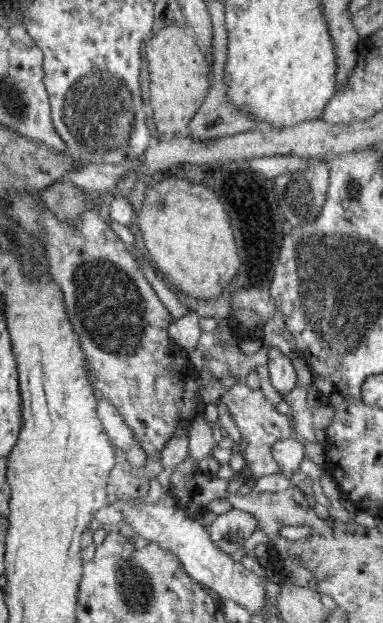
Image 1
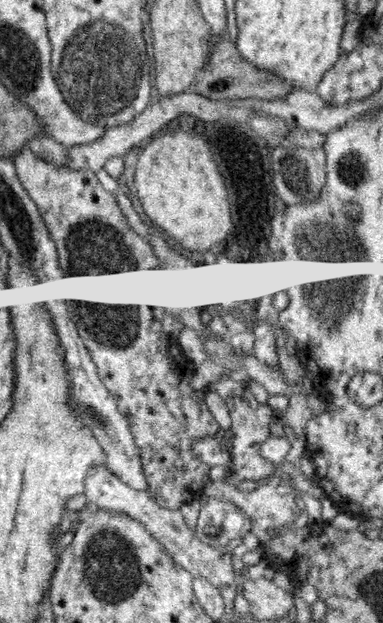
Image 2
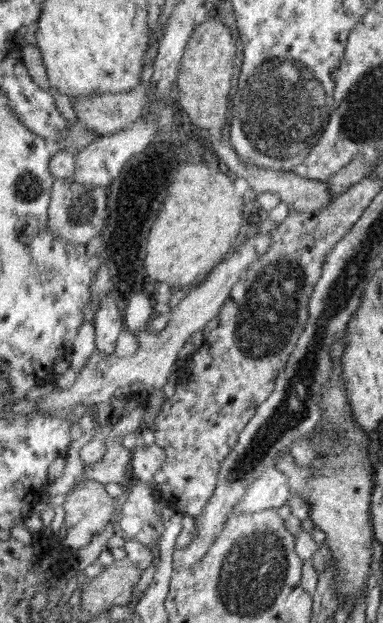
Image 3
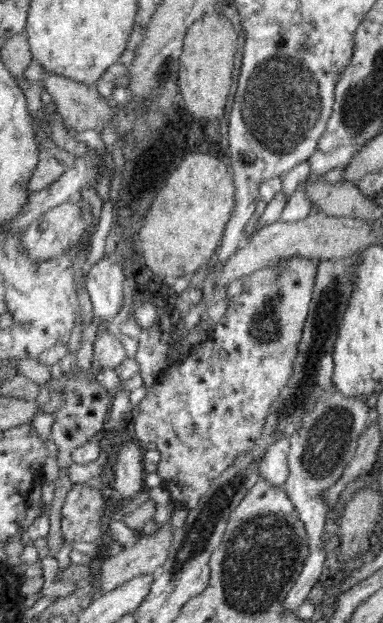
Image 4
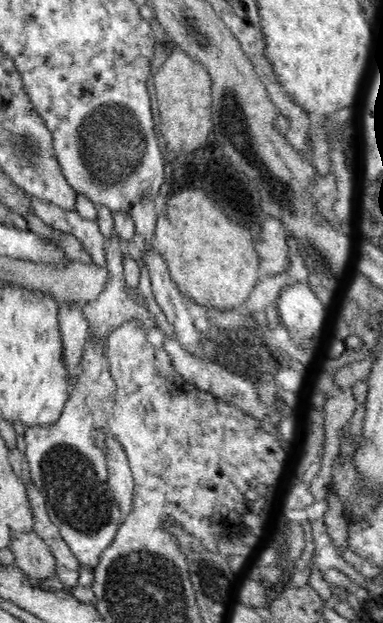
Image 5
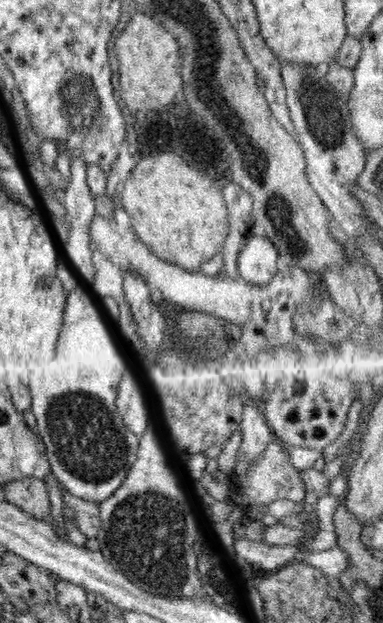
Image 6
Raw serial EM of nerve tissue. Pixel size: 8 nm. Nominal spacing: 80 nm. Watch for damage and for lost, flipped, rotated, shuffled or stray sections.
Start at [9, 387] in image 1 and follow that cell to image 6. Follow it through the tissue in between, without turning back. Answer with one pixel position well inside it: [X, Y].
[9, 271]

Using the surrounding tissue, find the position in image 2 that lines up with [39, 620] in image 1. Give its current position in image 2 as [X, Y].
[16, 614]

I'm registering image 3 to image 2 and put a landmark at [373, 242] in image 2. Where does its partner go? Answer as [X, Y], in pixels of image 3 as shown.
[3, 258]

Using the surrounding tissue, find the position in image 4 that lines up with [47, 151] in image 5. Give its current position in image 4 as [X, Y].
[342, 105]

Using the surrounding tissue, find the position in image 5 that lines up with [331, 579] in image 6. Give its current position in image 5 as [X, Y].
[330, 598]

